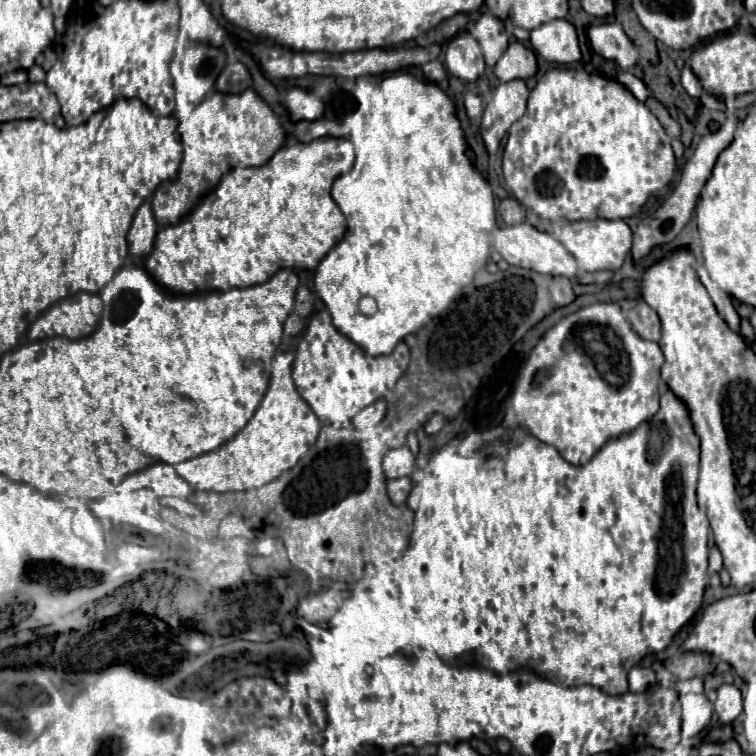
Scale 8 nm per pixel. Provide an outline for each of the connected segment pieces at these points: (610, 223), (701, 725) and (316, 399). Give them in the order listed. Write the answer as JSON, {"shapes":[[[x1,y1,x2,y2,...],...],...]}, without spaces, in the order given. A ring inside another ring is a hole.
{"shapes":[[[604,218,578,220,578,222,568,222,560,230,558,240,574,254,580,270,584,272,618,270,632,248,632,230,624,220,604,220]],[[688,694,688,696,680,696,682,700,682,708,684,708,684,714,682,714,682,738,688,740,688,738,694,738,698,736,708,724,710,724,710,718,712,718,712,704,708,702,708,698,704,694,696,696,696,694]],[[318,312,310,318,308,330,296,350,292,378,298,394,310,404,322,422,346,422,352,420,362,408,394,390,394,384,406,372,408,362,410,350,404,342,400,342,392,354,372,358,334,328,328,312]]]}

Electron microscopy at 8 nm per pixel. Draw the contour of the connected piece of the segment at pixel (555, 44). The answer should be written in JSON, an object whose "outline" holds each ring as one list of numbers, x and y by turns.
{"outline":[[552,20,530,32,532,48,548,62,572,64,582,58,578,34,568,20]]}

